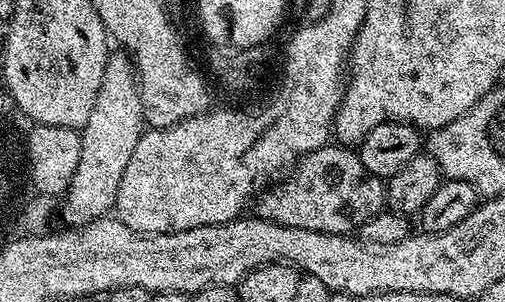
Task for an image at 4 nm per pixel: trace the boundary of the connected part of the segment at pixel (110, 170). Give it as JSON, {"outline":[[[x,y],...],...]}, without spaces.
{"outline":[[[109,54],[106,73],[102,73],[102,85],[98,85],[98,98],[90,121],[80,131],[82,157],[74,177],[63,196],[64,219],[69,228],[83,227],[95,219],[105,218],[115,208],[118,185],[138,141],[146,130],[146,112],[142,105],[140,86],[136,83],[136,67],[127,54]]]}

